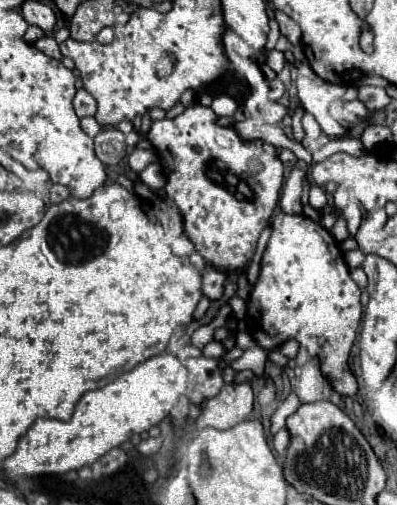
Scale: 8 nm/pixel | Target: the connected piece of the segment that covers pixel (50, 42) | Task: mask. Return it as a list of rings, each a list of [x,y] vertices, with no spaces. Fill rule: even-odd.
[[[53,37],[37,39],[33,45],[35,45],[39,51],[45,51],[45,53],[49,53],[49,55],[55,57],[55,59],[63,59],[63,55],[61,55],[61,51],[59,51],[59,45],[57,45],[57,41],[55,41]]]

